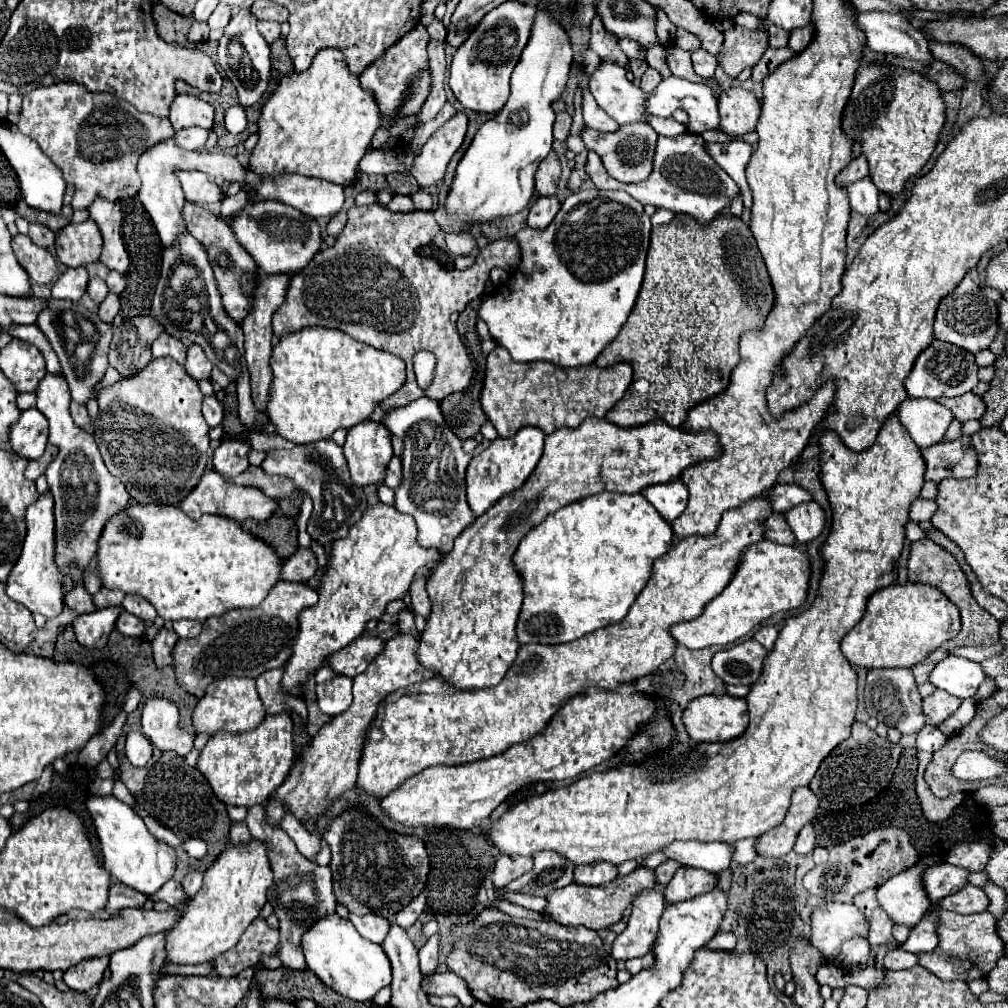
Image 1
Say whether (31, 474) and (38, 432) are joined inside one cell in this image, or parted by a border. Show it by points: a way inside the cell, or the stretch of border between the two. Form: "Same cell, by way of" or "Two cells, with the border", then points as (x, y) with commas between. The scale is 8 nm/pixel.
Two cells, with the border (29, 461), (38, 460), (38, 458), (42, 456), (42, 454), (44, 453), (44, 450), (46, 449), (48, 443)

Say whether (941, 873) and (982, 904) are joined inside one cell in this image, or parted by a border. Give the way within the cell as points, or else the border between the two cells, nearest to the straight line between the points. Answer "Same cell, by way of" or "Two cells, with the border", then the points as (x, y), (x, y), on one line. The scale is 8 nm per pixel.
Two cells, with the border (937, 905), (938, 902), (942, 900), (942, 898), (945, 898), (950, 894), (955, 894), (956, 892), (958, 892), (958, 890), (965, 888), (969, 884)

